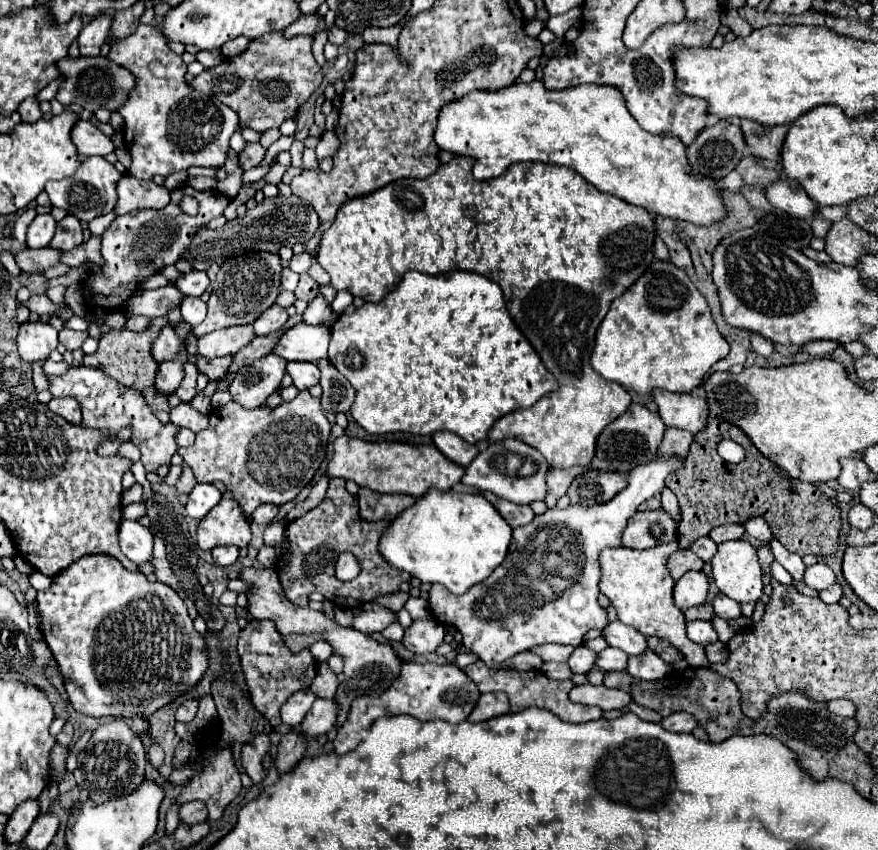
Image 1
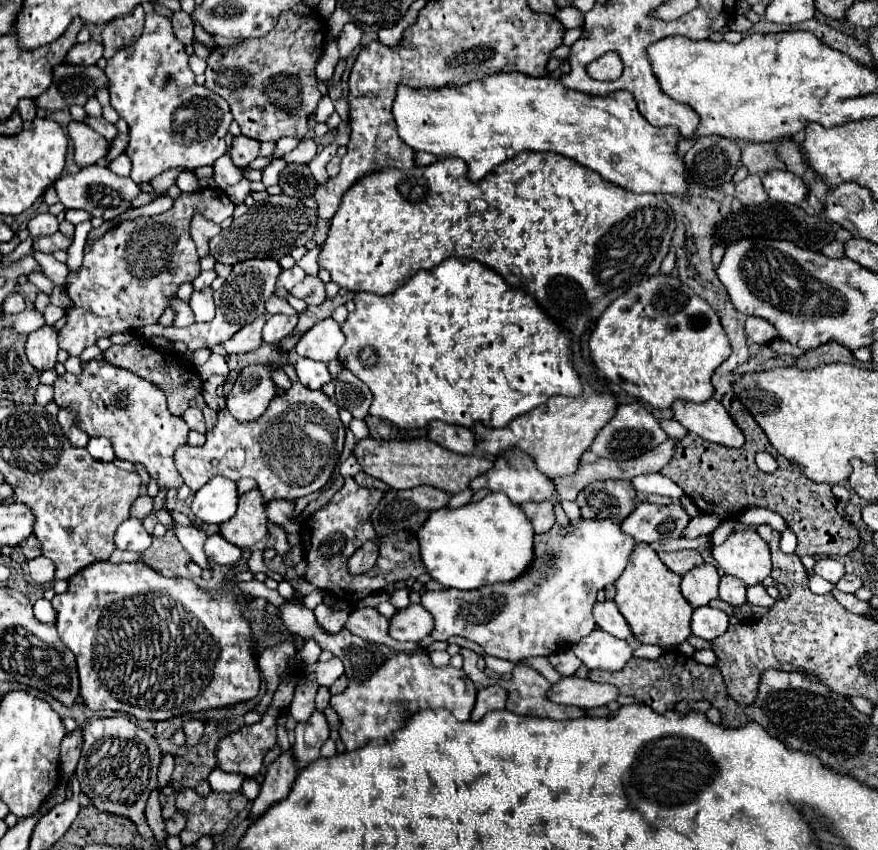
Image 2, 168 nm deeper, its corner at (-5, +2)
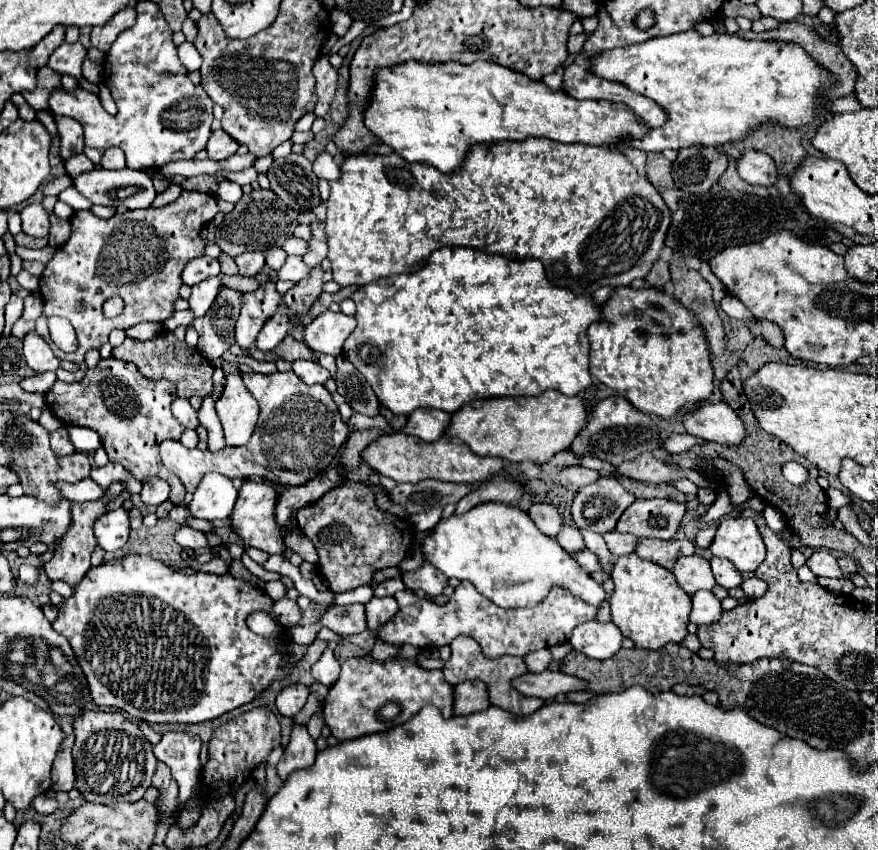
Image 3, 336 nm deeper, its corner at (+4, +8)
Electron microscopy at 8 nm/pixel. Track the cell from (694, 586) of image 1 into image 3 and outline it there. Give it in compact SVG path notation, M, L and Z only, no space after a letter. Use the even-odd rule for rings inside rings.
M690 555L690 557L678 559L672 573L674 573L678 585L688 595L694 595L700 589L712 589L716 585L710 563L700 555Z

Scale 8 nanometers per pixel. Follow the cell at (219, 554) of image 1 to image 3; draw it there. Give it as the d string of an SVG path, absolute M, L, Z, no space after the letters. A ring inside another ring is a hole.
M180 527L176 533L174 533L174 541L182 547L182 549L200 549L200 547L206 547L206 535L198 529L192 529L192 527Z

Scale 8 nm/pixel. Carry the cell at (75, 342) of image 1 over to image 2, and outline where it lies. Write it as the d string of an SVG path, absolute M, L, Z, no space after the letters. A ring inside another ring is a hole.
M213 189L181 193L169 211L123 221L85 247L85 259L79 273L69 273L65 283L73 309L65 313L67 323L59 331L61 349L69 355L79 355L99 337L141 329L157 321L177 287L195 279L195 273L199 273L199 255L189 235L195 207L199 207L205 219L221 223L233 215L235 205L225 193Z

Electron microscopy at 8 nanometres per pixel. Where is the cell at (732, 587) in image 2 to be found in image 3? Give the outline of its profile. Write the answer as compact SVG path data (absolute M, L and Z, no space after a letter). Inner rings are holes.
M712 557L710 563L712 563L712 573L714 573L718 585L732 589L732 587L738 587L742 583L740 571L734 565L730 565L730 561L726 561L722 557Z

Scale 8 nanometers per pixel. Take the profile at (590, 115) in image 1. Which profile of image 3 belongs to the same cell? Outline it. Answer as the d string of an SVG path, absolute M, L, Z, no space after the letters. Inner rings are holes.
M406 61L378 69L370 105L364 109L364 125L402 159L430 163L442 173L456 171L466 149L474 143L524 141L532 135L560 143L578 141L612 147L618 137L648 133L648 127L622 103L578 101L564 91L552 91L542 81L530 81L526 75L490 61L474 61L470 65L458 61Z

